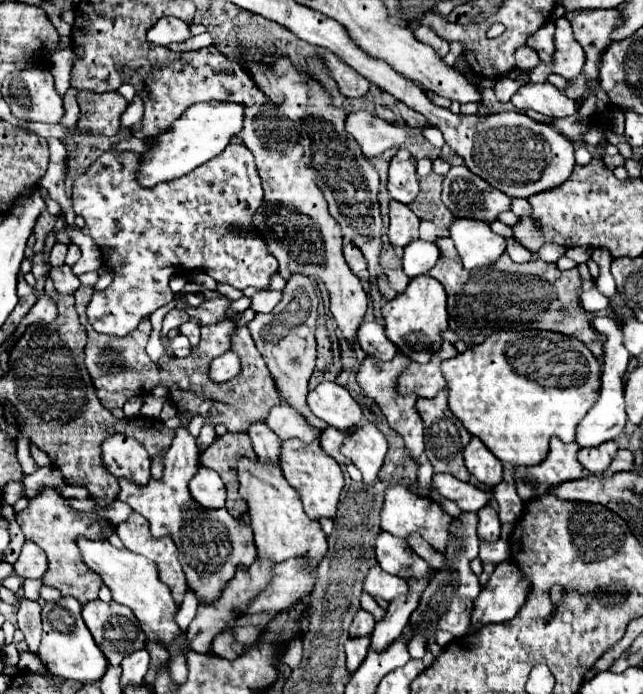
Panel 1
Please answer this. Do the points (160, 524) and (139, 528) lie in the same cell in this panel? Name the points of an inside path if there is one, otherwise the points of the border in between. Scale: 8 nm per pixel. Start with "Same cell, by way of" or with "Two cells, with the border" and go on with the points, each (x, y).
Two cells, with the border (132, 511), (140, 513), (147, 519), (151, 535), (161, 538), (169, 534), (174, 539), (175, 545), (177, 545), (179, 550), (179, 559)

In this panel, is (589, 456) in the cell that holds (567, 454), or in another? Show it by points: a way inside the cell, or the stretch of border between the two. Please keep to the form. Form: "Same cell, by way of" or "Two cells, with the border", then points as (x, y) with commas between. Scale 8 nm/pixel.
Two cells, with the border (580, 448), (578, 452), (578, 458), (579, 461), (583, 464), (583, 467), (585, 467), (586, 472)

